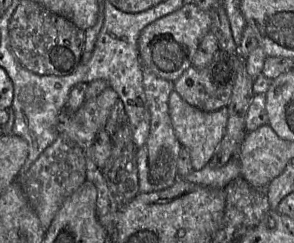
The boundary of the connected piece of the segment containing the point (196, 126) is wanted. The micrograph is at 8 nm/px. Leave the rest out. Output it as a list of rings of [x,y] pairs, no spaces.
[[[173,90],[169,97],[169,114],[177,139],[182,147],[190,152],[194,170],[200,170],[209,164],[226,131],[228,108],[222,107],[216,111],[203,111],[188,104]]]

